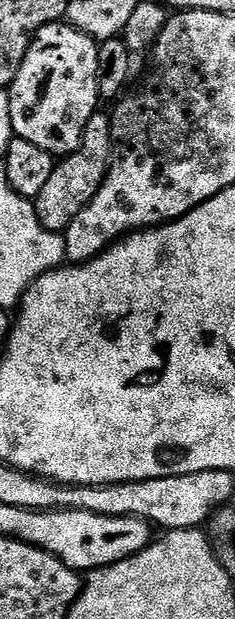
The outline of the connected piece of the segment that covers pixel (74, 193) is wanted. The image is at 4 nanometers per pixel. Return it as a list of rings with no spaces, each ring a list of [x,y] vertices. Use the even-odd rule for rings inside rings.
[[[96,112],[85,124],[81,144],[77,152],[68,154],[65,158],[58,159],[53,168],[53,176],[45,183],[45,188],[33,199],[35,211],[46,230],[62,232],[67,225],[97,196],[101,184],[111,167],[111,153],[113,152],[113,128],[111,115],[107,112]]]

